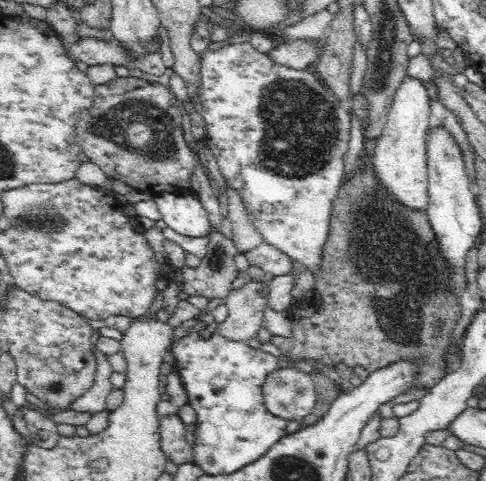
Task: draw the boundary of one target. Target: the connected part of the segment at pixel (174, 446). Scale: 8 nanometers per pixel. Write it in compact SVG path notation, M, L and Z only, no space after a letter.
M177 414L159 416L159 444L166 457L178 464L178 460L190 459L190 431L181 423Z

